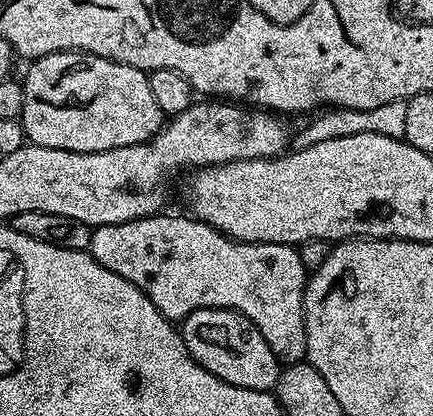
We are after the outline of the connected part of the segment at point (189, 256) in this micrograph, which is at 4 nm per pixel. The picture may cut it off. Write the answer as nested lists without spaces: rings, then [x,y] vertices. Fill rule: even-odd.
[[[156,214],[146,216],[140,220],[121,222],[120,224],[98,225],[89,237],[89,251],[91,256],[97,262],[101,262],[101,266],[105,266],[105,270],[113,270],[113,274],[121,274],[121,278],[133,282],[133,286],[137,286],[146,294],[149,302],[153,302],[153,306],[157,306],[157,310],[166,320],[182,322],[189,313],[196,312],[199,308],[232,308],[234,312],[239,312],[245,318],[249,318],[249,322],[253,322],[253,326],[257,326],[257,330],[261,330],[265,342],[269,342],[269,350],[273,350],[273,354],[284,365],[300,363],[307,354],[305,314],[303,313],[303,288],[307,284],[309,269],[301,262],[298,247],[290,244],[246,244],[240,240],[231,239],[225,233],[219,232],[213,226],[206,224],[204,220],[196,220],[187,214],[184,214],[184,216],[167,215]]]

